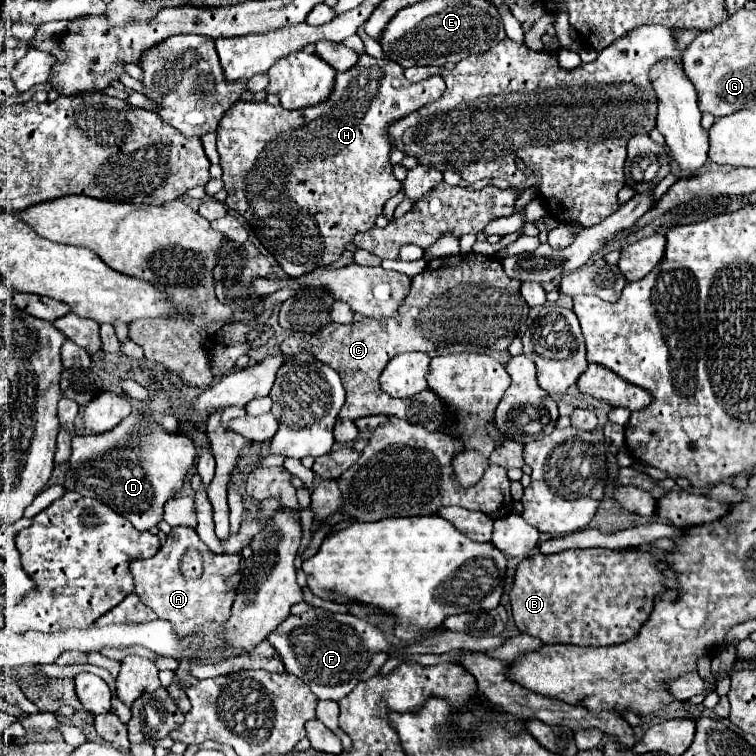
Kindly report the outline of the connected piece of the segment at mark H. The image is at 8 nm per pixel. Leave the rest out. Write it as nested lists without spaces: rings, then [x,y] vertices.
[[[360,55],[352,69],[336,75],[330,97],[316,105],[286,111],[282,105],[268,105],[266,101],[238,101],[224,113],[216,131],[220,167],[224,171],[222,181],[228,191],[226,205],[250,223],[260,243],[276,257],[288,277],[302,277],[330,265],[342,255],[344,245],[356,233],[374,227],[384,203],[402,189],[390,165],[392,139],[388,127],[416,109],[438,101],[442,93],[444,81],[438,75],[412,83],[404,77],[404,69],[398,63]]]

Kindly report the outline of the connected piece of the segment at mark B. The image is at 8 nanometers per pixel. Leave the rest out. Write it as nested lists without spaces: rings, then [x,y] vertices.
[[[566,549],[554,555],[534,553],[524,559],[514,577],[510,603],[516,627],[522,633],[538,637],[542,643],[570,645],[618,645],[634,639],[654,609],[654,597],[664,593],[664,575],[656,567],[656,557],[638,549]]]

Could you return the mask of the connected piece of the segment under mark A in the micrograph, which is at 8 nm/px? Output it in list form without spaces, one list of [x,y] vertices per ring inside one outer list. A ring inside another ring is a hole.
[[[174,527],[168,535],[162,549],[150,559],[136,559],[130,563],[130,571],[136,583],[136,595],[142,603],[146,603],[160,619],[168,619],[178,633],[192,633],[198,625],[206,621],[226,623],[230,617],[230,607],[234,601],[234,593],[226,587],[226,577],[240,569],[240,555],[216,555],[212,553],[190,527]],[[202,547],[204,571],[196,579],[188,579],[180,571],[182,555],[188,549]]]

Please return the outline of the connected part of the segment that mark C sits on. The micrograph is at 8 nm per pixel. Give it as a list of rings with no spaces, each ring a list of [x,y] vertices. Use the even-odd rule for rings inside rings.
[[[478,253],[452,255],[430,261],[424,273],[412,279],[408,297],[392,317],[362,319],[350,325],[330,323],[304,345],[314,349],[318,361],[324,361],[338,371],[346,389],[346,403],[340,409],[340,417],[356,421],[366,415],[394,415],[428,431],[444,431],[454,423],[448,405],[430,389],[412,399],[390,397],[378,383],[384,365],[400,353],[428,353],[450,343],[470,343],[504,351],[524,325],[528,309],[530,307],[520,295],[520,281],[504,275],[500,259]]]

